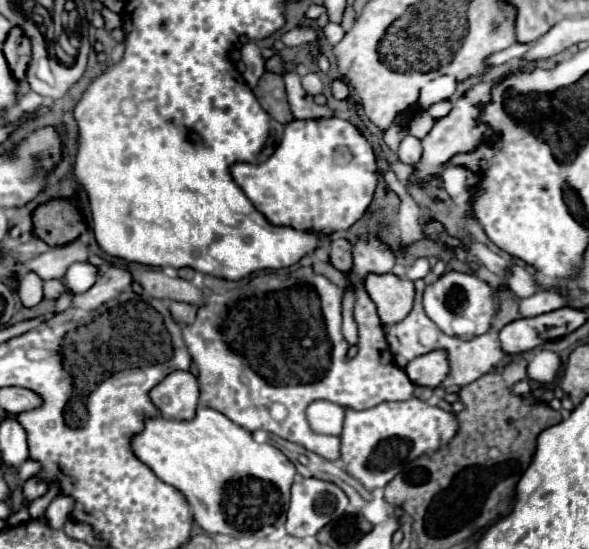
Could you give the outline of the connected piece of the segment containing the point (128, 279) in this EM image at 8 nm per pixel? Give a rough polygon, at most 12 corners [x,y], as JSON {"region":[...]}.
{"region":[[110,266],[72,304],[94,310],[132,288],[128,270]]}

